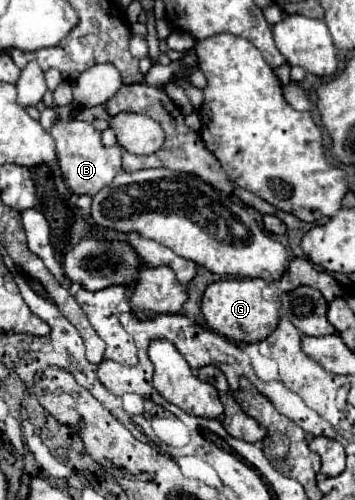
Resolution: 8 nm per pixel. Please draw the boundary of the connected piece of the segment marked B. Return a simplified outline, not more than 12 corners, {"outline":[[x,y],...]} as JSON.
{"outline":[[90,122],[52,126],[62,176],[94,196],[122,170],[122,148]]}

